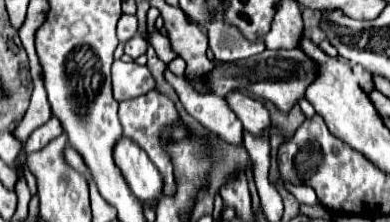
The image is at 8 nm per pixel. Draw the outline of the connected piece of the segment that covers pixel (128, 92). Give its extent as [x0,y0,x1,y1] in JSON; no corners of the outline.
[112,61,154,103]

